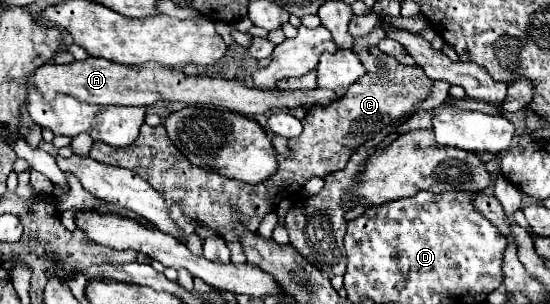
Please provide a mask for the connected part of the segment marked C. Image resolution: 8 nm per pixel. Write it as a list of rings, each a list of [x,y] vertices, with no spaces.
[[[376,45],[369,47],[368,51],[376,57],[376,61],[380,61],[380,65],[384,65],[384,73],[368,73],[362,79],[358,79],[346,91],[346,95],[330,107],[316,107],[308,111],[302,119],[302,135],[298,135],[296,139],[288,139],[288,149],[292,151],[292,157],[278,153],[278,169],[272,177],[268,177],[268,181],[248,185],[190,165],[188,159],[184,159],[184,155],[168,139],[166,129],[162,125],[142,125],[138,139],[132,145],[120,149],[94,141],[90,157],[138,173],[168,201],[168,207],[178,203],[184,215],[188,215],[192,221],[208,225],[226,241],[240,241],[240,237],[236,237],[238,223],[244,223],[246,229],[254,233],[262,217],[274,211],[274,207],[282,199],[286,199],[286,195],[298,193],[310,177],[326,177],[328,173],[342,171],[350,159],[350,153],[358,145],[378,135],[388,123],[394,123],[398,117],[404,117],[412,107],[420,105],[428,97],[432,89],[432,79],[426,77],[426,73],[420,67],[406,67],[396,63]]]

